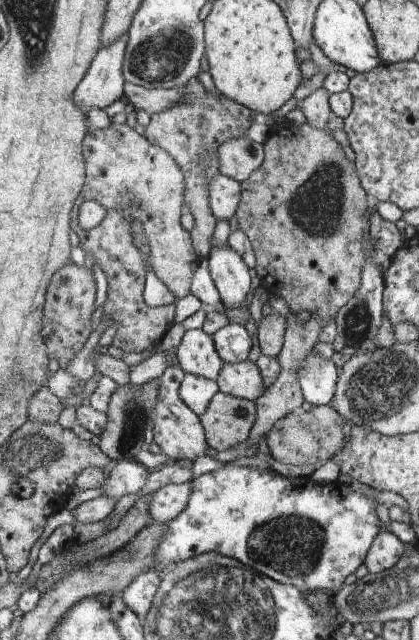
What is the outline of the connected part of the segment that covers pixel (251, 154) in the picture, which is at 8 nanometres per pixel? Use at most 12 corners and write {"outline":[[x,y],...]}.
{"outline":[[237,136],[220,146],[220,173],[240,183],[262,165],[263,145]]}

